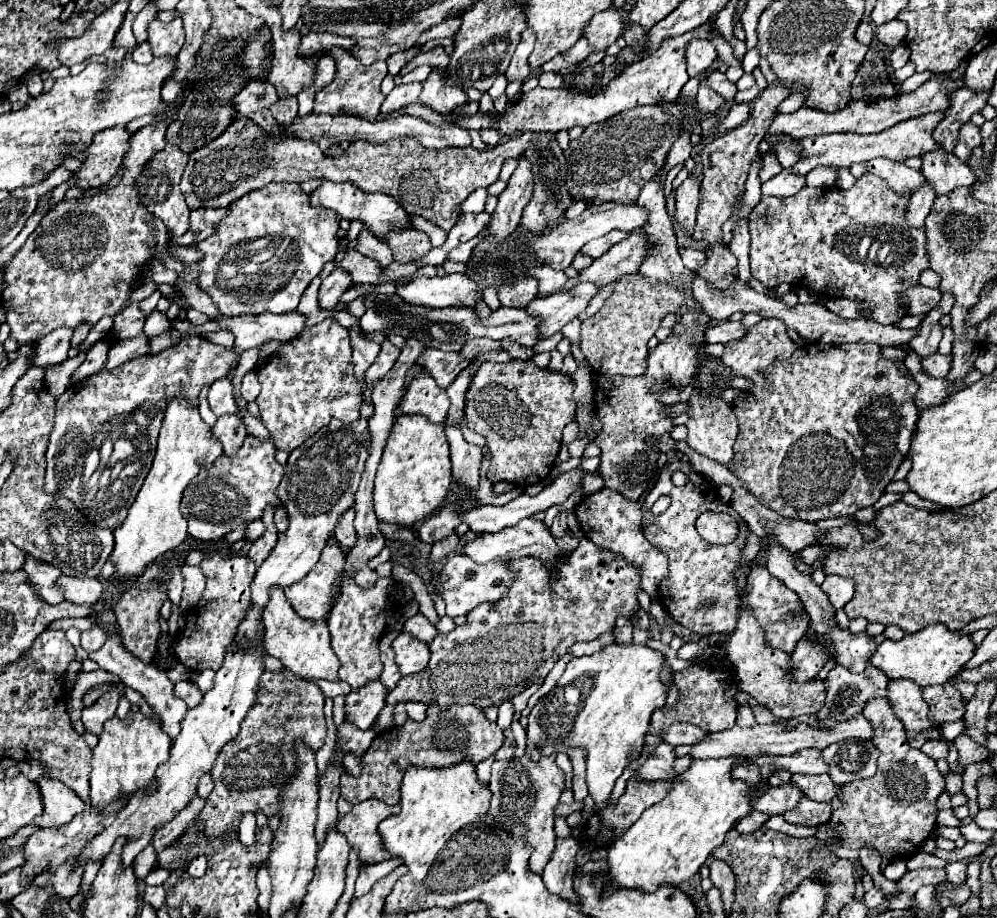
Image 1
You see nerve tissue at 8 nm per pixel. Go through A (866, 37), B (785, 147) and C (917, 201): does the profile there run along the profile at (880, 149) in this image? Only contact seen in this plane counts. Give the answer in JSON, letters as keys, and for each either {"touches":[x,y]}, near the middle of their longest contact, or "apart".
{"A":"apart","B":{"touches":[801,154]},"C":"apart"}

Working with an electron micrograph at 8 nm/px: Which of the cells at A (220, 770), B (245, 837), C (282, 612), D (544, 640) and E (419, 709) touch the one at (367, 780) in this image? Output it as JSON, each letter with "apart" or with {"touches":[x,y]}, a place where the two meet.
{"A":"apart","B":"apart","C":"apart","D":{"touches":[457,705]},"E":{"touches":[421,720]}}

